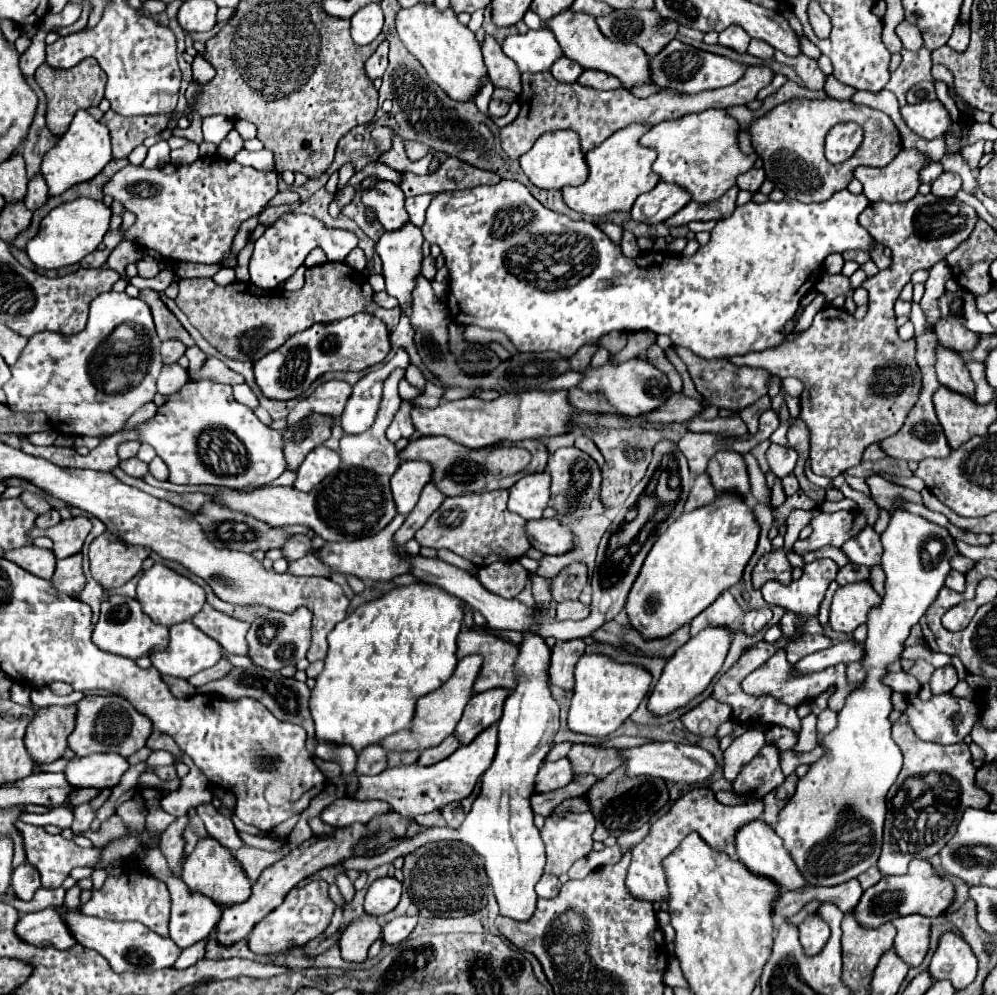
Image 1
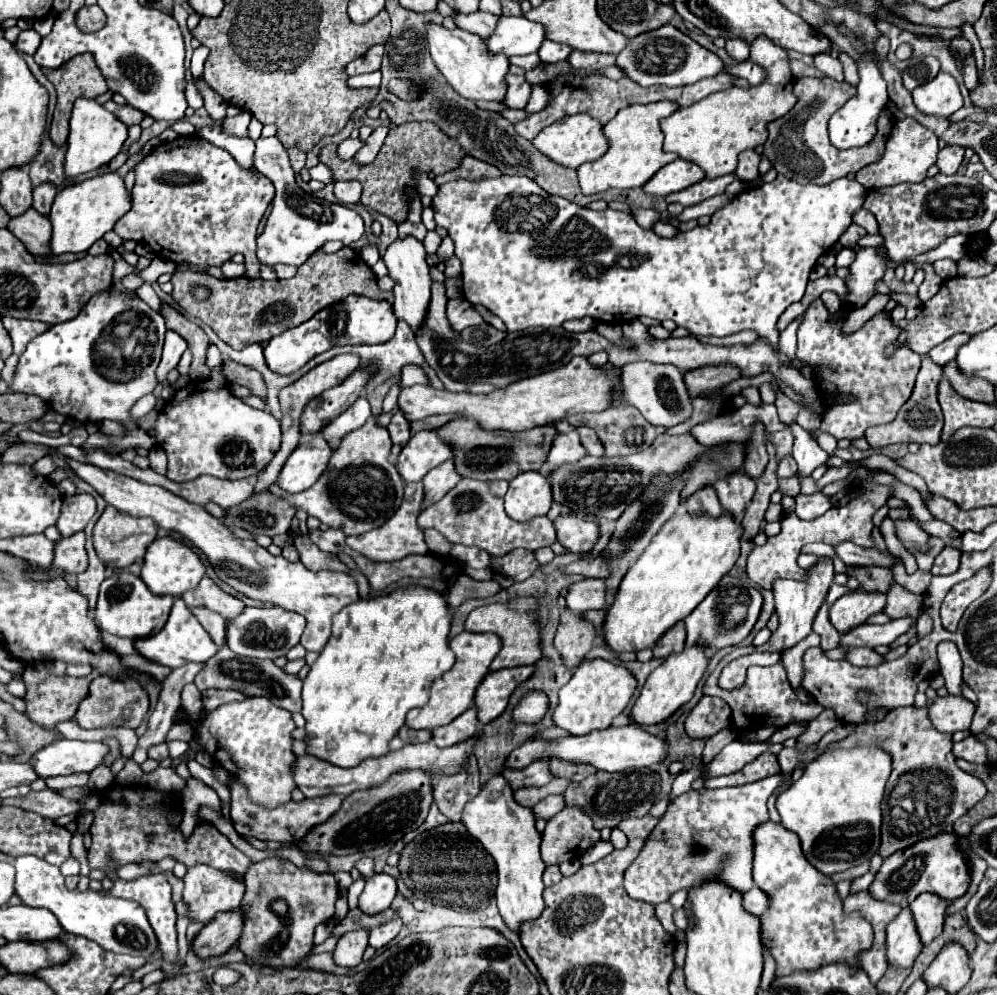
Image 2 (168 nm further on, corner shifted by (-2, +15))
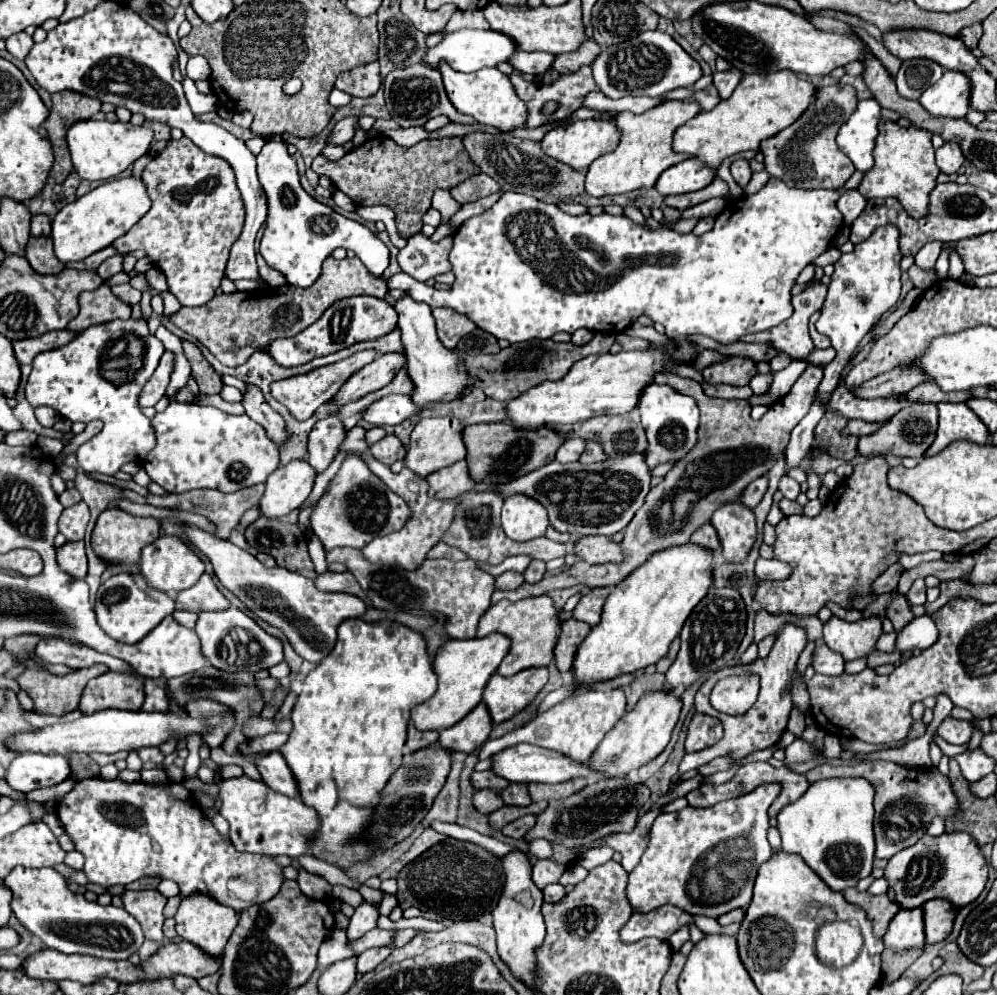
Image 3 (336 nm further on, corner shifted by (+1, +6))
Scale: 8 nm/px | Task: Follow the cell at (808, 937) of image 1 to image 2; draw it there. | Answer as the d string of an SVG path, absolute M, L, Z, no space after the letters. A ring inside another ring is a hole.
M770 820L754 830L754 882L770 896L770 908L760 916L760 920L762 920L764 944L770 946L772 956L778 964L776 968L778 976L790 974L794 970L816 970L822 964L830 964L830 962L856 964L854 956L860 950L870 948L872 926L860 914L850 914L850 916L844 914L842 900L838 898L834 882L828 876L814 870L810 862L806 862L798 836L794 836L794 832Z

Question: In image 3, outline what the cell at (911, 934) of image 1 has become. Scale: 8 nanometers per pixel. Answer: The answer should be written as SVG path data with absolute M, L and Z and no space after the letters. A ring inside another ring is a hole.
M931 899L923 905L925 913L925 941L927 945L939 943L953 931L957 907L947 899Z

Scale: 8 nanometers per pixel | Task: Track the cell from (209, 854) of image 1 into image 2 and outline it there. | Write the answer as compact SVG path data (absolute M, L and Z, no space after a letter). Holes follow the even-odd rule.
M208 864L190 866L184 884L184 902L188 902L190 916L198 922L212 920L216 912L240 908L246 890L244 880Z

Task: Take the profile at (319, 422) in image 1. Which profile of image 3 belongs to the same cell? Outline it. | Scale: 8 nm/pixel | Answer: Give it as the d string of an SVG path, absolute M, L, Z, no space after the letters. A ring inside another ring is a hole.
M385 353L385 355L379 355L373 363L365 365L363 369L359 369L351 381L347 381L339 395L331 399L329 407L331 407L331 415L335 413L337 407L345 405L345 403L351 403L351 401L357 401L359 397L371 393L371 391L377 391L385 385L391 383L391 379L395 377L395 373L405 365L405 355L399 357L399 353Z

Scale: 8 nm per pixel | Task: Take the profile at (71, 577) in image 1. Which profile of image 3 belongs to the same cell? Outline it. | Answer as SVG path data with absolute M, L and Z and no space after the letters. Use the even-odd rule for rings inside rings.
M65 543L57 549L57 563L63 571L67 571L73 577L83 579L87 575L87 555L85 555L85 543Z

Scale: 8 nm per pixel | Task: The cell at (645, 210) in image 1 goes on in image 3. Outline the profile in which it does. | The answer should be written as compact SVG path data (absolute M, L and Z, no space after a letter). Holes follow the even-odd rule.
M685 159L669 169L659 177L655 189L661 195L681 195L681 193L691 193L707 187L715 179L715 171L707 167L699 159Z

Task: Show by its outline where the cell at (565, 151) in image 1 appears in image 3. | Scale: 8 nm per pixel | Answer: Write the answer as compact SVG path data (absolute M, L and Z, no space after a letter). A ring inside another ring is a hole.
M577 119L577 121L559 125L557 129L549 131L543 137L541 145L549 157L561 163L567 163L573 169L587 169L597 157L609 151L615 151L619 145L619 139L621 139L621 131L617 129L613 119Z

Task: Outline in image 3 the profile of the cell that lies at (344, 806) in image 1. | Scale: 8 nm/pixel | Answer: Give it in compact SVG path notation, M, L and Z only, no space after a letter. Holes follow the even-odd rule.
M241 775L237 779L221 781L221 809L219 813L229 823L229 839L237 851L245 853L259 853L259 855L289 855L299 857L309 853L307 841L319 829L319 817L313 807L303 805L297 799L283 797L263 787L263 781L249 779Z

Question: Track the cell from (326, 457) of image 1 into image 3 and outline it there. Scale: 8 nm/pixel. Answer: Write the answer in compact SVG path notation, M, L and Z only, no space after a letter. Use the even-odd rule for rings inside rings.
M297 459L279 467L267 479L265 493L259 503L261 515L275 519L289 515L293 509L299 509L309 497L315 477L317 475L313 467L305 459Z

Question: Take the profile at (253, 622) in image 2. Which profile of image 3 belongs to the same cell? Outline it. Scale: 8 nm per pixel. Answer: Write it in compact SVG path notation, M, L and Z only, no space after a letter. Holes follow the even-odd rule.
M237 607L199 613L195 633L201 641L203 657L215 669L227 669L227 671L235 671L235 673L243 673L243 671L257 673L261 669L269 669L283 661L281 641L267 635L249 615L245 615Z

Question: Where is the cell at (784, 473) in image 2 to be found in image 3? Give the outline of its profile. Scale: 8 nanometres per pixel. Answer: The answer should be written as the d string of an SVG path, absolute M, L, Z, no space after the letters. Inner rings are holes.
M785 475L785 477L781 479L781 483L779 483L779 491L783 493L783 497L795 501L797 495L801 493L801 487L799 487L799 483L797 483L795 479L789 479L789 477Z

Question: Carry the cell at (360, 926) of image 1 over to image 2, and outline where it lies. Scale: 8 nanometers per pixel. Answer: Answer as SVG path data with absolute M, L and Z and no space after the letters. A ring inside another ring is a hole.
M360 928L360 930L352 930L346 932L344 936L340 936L336 948L334 948L334 960L340 966L358 966L362 962L362 954L368 946L368 936L370 930L368 928Z

